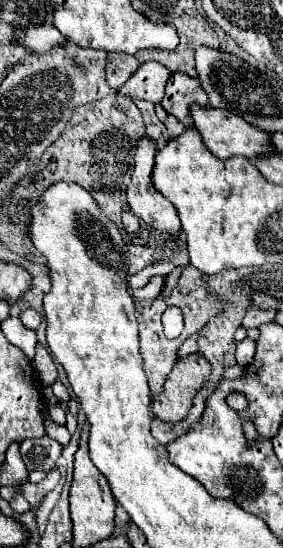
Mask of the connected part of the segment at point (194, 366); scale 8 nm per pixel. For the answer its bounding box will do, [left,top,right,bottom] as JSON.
[153,355,211,423]

